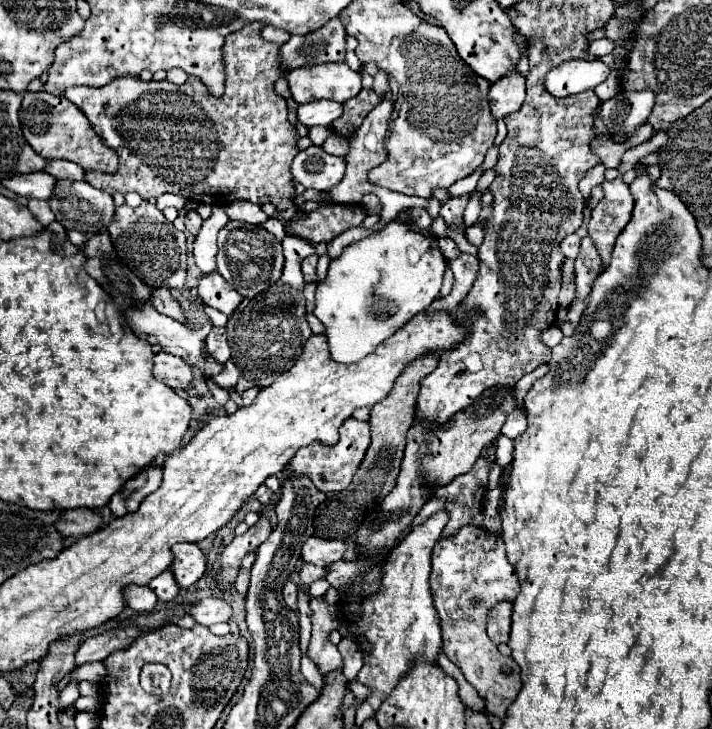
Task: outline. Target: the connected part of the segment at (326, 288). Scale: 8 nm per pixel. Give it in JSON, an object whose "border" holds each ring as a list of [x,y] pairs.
{"border":[[[392,221],[382,231],[372,233],[366,239],[350,243],[336,259],[330,261],[328,275],[318,283],[316,289],[316,309],[314,315],[324,325],[324,335],[328,339],[330,357],[338,363],[356,363],[370,355],[382,341],[404,327],[414,315],[428,309],[434,299],[438,299],[442,277],[446,271],[446,259],[438,249],[438,241],[412,231],[406,223]]]}

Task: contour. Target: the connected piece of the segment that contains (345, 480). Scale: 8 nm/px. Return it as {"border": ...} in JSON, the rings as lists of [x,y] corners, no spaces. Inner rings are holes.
{"border":[[[350,417],[350,419],[346,419],[346,423],[342,423],[340,441],[334,447],[310,445],[310,447],[300,449],[298,455],[294,455],[294,459],[290,461],[290,471],[286,475],[280,475],[280,481],[292,479],[292,477],[308,477],[314,483],[314,487],[318,487],[318,491],[322,491],[322,493],[342,491],[352,483],[354,471],[358,471],[358,467],[366,455],[368,445],[370,445],[368,423]]]}

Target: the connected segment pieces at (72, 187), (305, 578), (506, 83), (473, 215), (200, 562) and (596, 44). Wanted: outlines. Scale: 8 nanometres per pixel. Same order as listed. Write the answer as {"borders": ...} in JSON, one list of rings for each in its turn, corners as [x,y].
{"borders":[[[[56,179],[54,195],[48,201],[52,213],[56,215],[56,221],[62,223],[66,229],[78,229],[86,237],[92,237],[94,233],[106,231],[110,225],[110,219],[114,217],[114,203],[112,197],[96,187],[92,187],[88,181],[72,181],[72,179]]],[[[306,563],[306,565],[302,565],[302,571],[298,573],[298,577],[300,577],[302,585],[310,585],[310,583],[314,583],[318,579],[324,579],[326,577],[326,569]]],[[[518,71],[510,73],[508,77],[502,77],[490,87],[488,101],[490,101],[490,111],[494,119],[502,119],[512,111],[518,111],[526,97],[526,79],[518,75]]],[[[475,190],[470,194],[470,199],[463,215],[464,225],[466,227],[474,225],[479,217],[482,210],[482,205],[480,205],[480,197],[482,197],[482,194],[478,190]]],[[[178,543],[172,547],[172,573],[182,589],[194,585],[206,571],[206,557],[194,543]]],[[[607,38],[595,40],[590,43],[588,52],[596,57],[610,54],[615,48],[615,43]]]]}

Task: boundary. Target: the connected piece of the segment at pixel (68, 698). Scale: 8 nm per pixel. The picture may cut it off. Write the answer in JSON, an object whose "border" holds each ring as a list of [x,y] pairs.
{"border":[[[70,681],[68,683],[68,687],[66,689],[62,689],[62,709],[66,707],[66,705],[72,705],[78,697],[80,697],[80,689],[78,689],[78,681]]]}

